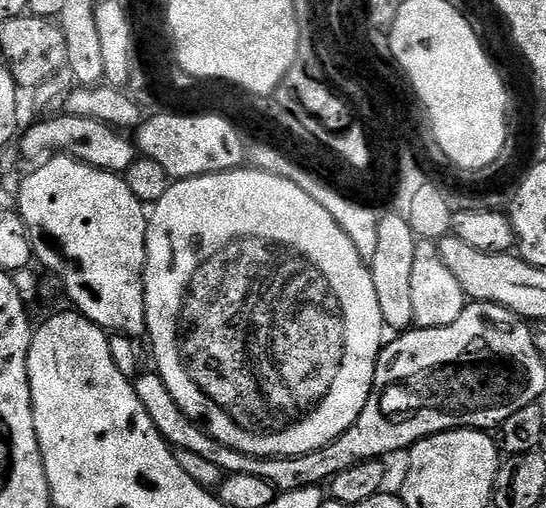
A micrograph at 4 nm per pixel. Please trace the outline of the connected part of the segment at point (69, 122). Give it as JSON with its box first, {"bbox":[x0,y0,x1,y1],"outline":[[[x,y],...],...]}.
{"bbox":[23,113,139,175],"outline":[[[62,113],[61,118],[46,117],[46,122],[37,122],[25,134],[23,154],[27,159],[44,159],[54,154],[67,154],[70,158],[87,163],[112,174],[124,175],[139,158],[139,151],[132,137],[126,136],[115,126],[99,124],[99,120],[83,120],[83,116]]]}

